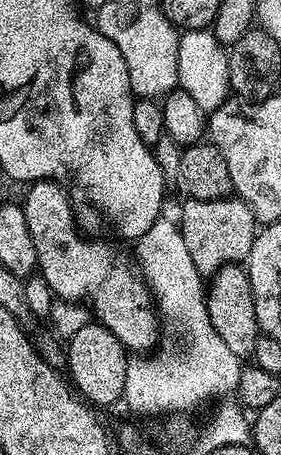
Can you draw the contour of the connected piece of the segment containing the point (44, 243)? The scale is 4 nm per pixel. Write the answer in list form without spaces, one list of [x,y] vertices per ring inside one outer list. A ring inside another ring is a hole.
[[[42,180],[32,183],[25,194],[23,209],[27,216],[29,231],[37,249],[37,264],[39,274],[45,277],[45,282],[57,293],[62,302],[84,304],[91,311],[92,317],[108,328],[114,336],[125,345],[130,352],[149,352],[157,342],[157,318],[159,310],[155,305],[154,295],[148,281],[129,263],[129,258],[117,246],[104,242],[101,238],[84,238],[77,231],[77,218],[73,215],[73,206],[69,203],[70,191],[64,190],[57,180]]]

